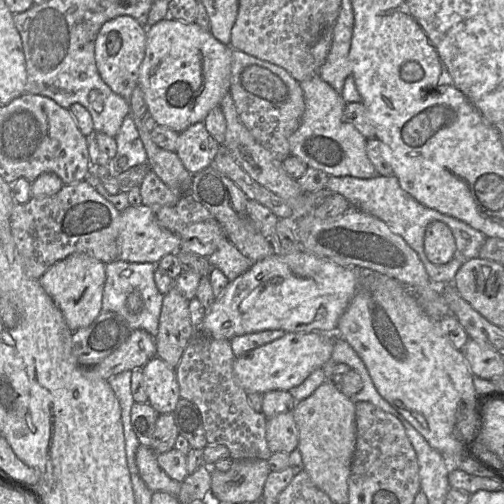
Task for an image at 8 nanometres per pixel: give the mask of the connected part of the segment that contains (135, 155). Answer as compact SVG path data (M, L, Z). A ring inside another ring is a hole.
M126 116L115 136L116 155L112 158L116 173L147 162L147 153L134 120Z

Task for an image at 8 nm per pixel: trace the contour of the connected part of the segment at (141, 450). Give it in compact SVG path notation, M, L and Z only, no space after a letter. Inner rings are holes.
M140 444L135 458L140 477L152 492L165 492L173 496L179 494L182 482L171 479L160 468L157 454L151 448Z

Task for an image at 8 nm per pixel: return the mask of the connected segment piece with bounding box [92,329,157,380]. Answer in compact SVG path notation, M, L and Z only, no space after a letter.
M142 329L133 330L127 340L92 369L109 380L126 370L142 369L156 355L155 337Z

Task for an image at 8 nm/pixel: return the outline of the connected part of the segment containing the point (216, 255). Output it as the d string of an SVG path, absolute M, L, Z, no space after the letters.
M227 238L220 241L217 249L207 259L213 268L222 271L229 281L248 271L253 264Z

